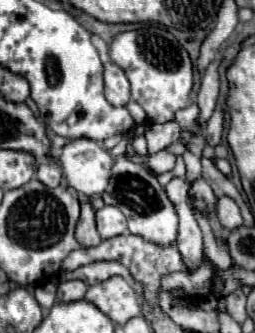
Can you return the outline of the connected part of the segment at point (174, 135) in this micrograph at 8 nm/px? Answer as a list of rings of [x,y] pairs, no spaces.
[[[175,121],[149,125],[149,129],[145,133],[145,139],[149,143],[149,155],[155,155],[157,151],[175,143],[179,139],[179,135],[181,135],[181,127]]]

